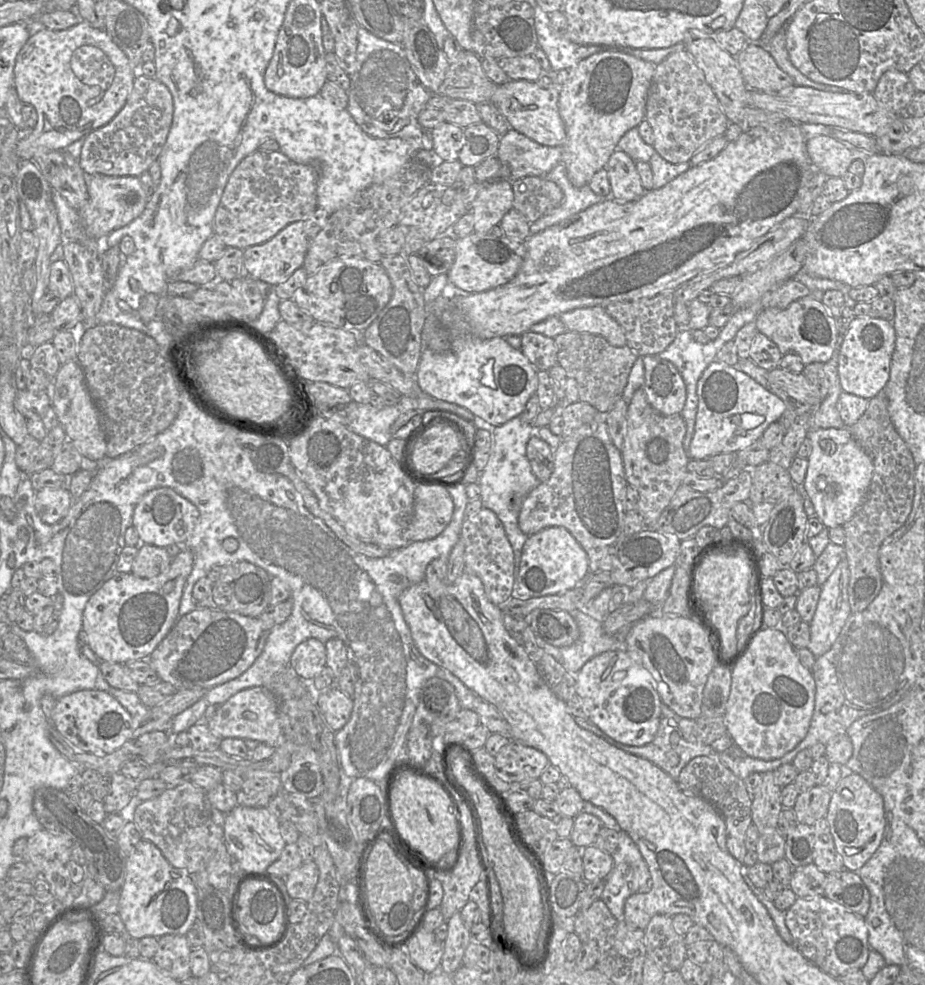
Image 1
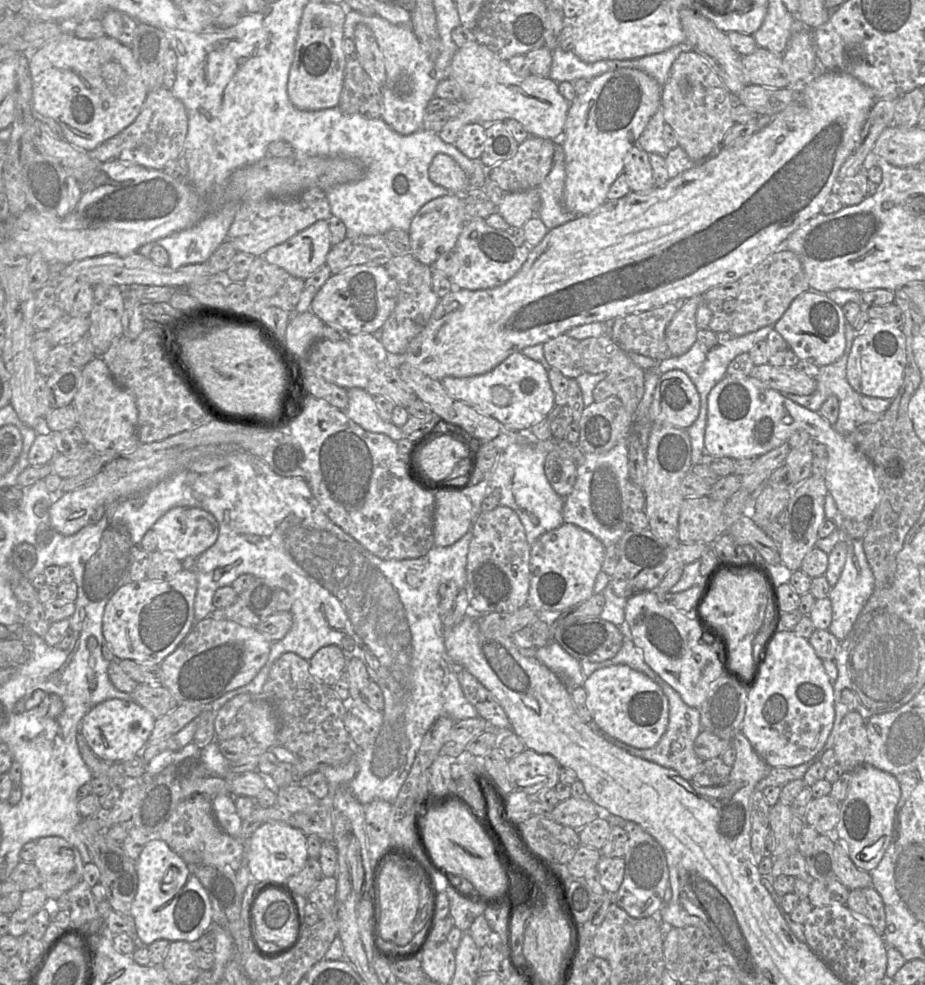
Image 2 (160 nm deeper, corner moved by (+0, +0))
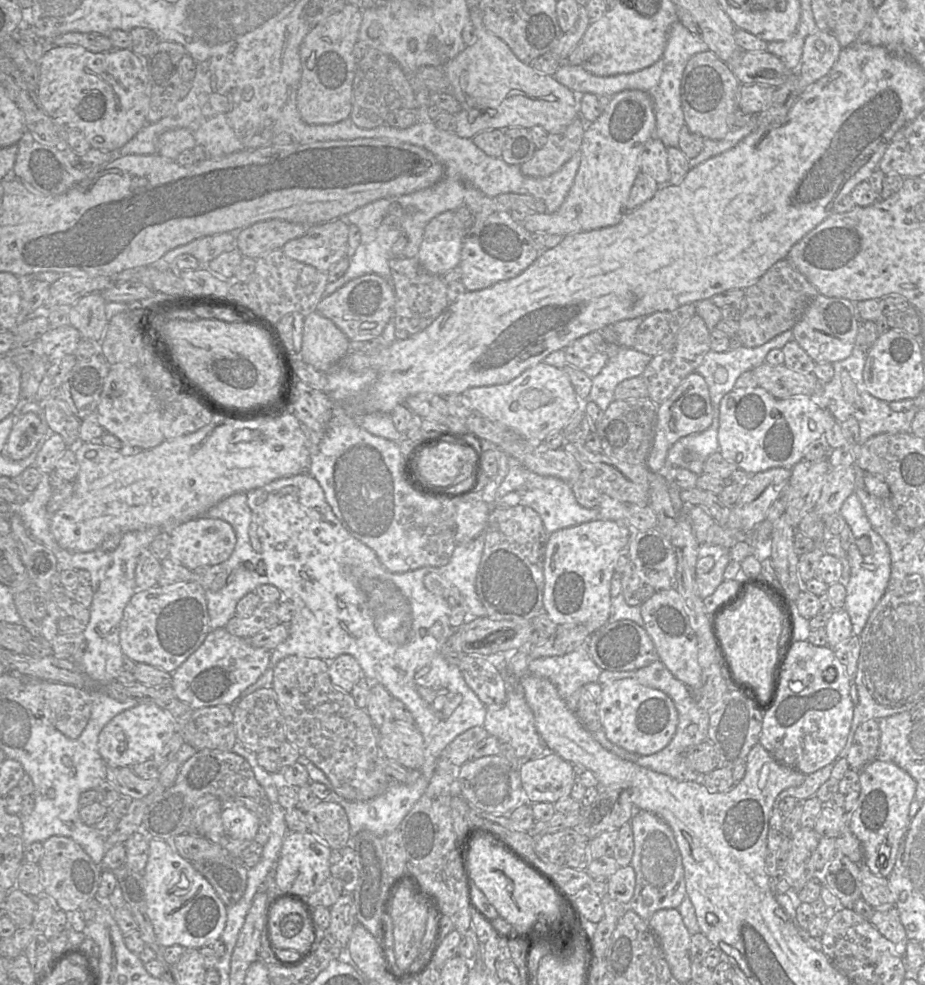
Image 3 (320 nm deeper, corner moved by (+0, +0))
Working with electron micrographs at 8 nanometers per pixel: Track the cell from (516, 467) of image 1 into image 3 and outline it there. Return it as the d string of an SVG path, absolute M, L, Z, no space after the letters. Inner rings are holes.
M511 460L508 473L497 489L497 498L509 492L516 491L521 485L527 488L521 496L520 505L530 507L536 511L548 533L576 526L589 521L600 520L598 508L584 508L576 500L574 493L568 483L553 477L536 474L517 462Z

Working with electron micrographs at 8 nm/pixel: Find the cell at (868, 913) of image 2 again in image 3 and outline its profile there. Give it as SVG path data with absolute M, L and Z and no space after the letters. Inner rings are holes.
M896 907L889 909L875 909L870 919L871 924L897 948L903 956L908 937Z

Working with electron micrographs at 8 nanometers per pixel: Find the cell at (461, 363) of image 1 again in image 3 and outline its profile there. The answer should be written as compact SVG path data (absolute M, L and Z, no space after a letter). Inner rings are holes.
M540 362L527 370L525 370L523 373L521 373L518 377L511 380L508 383L505 384L498 384L498 385L492 385L492 386L482 386L482 387L472 387L467 390L465 390L462 394L464 394L472 403L472 405L479 410L482 414L487 416L493 421L497 421L500 424L514 430L515 432L519 433L523 437L527 438L528 440L533 441L539 441L543 442L545 438L555 431L561 431L570 421L572 415L574 412L580 407L580 402L583 402L585 400L579 399L567 374L560 368L556 368L554 366L551 366L549 364L546 364L545 362Z

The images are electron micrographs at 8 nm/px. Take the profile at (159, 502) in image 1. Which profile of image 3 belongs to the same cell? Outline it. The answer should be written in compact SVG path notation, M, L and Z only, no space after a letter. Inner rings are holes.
M200 516L186 521L170 531L169 557L191 571L200 566L213 566L226 561L236 545L236 534L226 521Z

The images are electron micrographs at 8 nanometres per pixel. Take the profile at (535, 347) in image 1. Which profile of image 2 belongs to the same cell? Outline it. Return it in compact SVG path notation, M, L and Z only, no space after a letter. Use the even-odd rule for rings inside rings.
M566 334L554 337L543 344L544 360L554 369L569 379L576 379L584 373L580 354L579 340Z

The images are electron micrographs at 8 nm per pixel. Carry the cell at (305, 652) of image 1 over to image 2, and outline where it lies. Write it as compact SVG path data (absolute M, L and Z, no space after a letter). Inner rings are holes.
M323 646L309 660L310 673L318 681L332 688L343 676L347 661L338 646Z

